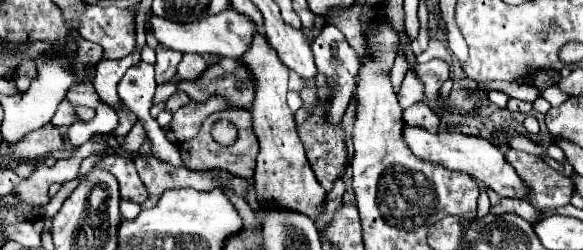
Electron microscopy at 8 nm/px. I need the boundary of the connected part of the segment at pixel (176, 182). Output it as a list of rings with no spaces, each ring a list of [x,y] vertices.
[[[138,157],[136,169],[138,169],[142,183],[148,189],[148,199],[146,199],[146,203],[142,203],[142,209],[154,207],[166,189],[176,189],[176,187],[192,187],[198,191],[212,191],[214,187],[224,189],[224,185],[220,181],[212,179],[212,173],[176,169],[154,157]]]

